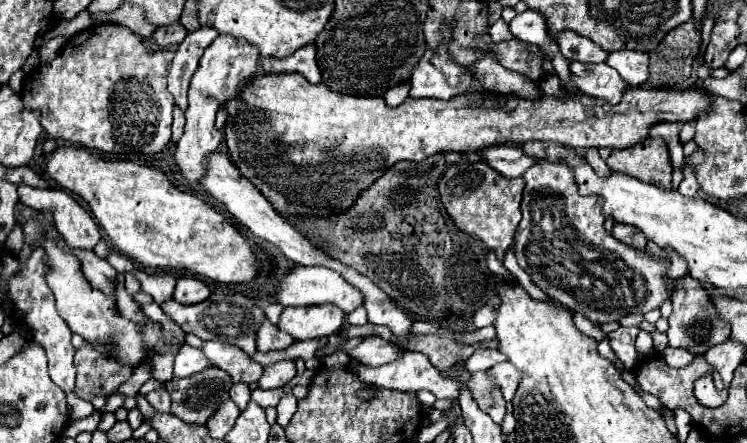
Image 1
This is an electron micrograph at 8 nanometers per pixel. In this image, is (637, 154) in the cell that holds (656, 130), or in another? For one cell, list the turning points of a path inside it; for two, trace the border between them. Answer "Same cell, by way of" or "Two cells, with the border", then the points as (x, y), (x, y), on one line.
Two cells, with the border (649, 136), (655, 138), (661, 137), (662, 139), (664, 139), (664, 141), (667, 143), (668, 151), (670, 152), (670, 159), (673, 168)

